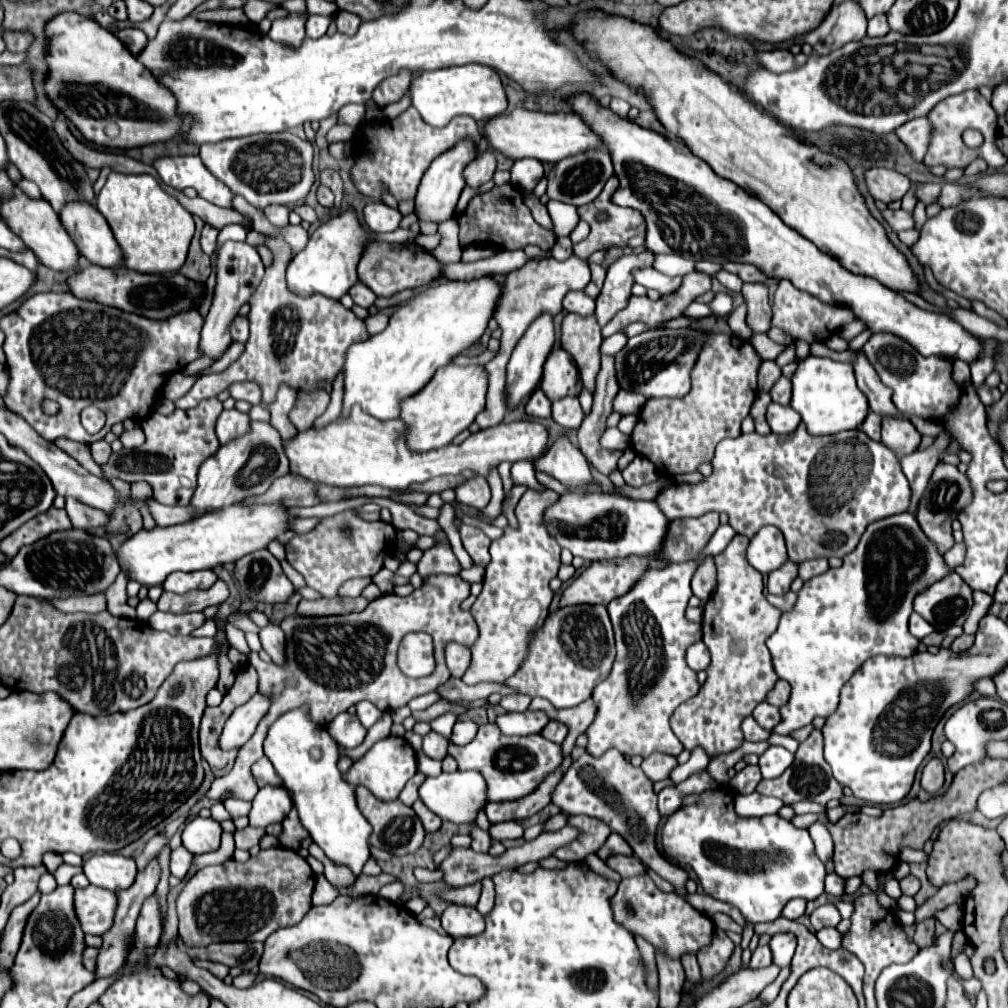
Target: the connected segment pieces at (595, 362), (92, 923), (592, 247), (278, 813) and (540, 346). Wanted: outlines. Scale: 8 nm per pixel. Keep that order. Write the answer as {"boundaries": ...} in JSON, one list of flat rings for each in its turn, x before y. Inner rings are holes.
{"boundaries":[[[567,314,561,322,561,348,567,350,581,374,583,386,595,390,595,376,599,372,599,346,603,342,601,326,591,316]],[[87,886,75,892,75,912,85,934,105,934,115,920,117,894,99,888]],[[611,176,611,178,607,180,607,184,605,184,601,196,597,196,597,200,593,200,591,204,585,204,583,208,579,208,579,216,591,226,591,232,589,232,589,236,587,236,583,242,573,244,573,254,575,254,575,256,587,260,587,258,589,258,593,252,597,252,597,250,609,250,609,248,613,248,613,246,639,248,639,246,645,244,645,220,643,220,643,216,641,216,637,210,621,208,621,206,615,206,615,204,611,202,611,196,613,196,613,192,617,190,617,186,619,186,617,176],[599,212,605,212,605,214,607,214,607,220,599,220,599,218,597,218]],[[263,786,253,798,249,822,253,828,265,828,273,822,281,822,291,808,291,798,283,786]],[[543,314,539,320,535,320,529,330,523,334,523,338,517,342,509,364,507,364,507,380,505,380,505,400,509,410,515,410,523,398,527,398,539,384,541,380,541,372,543,372,543,364,553,348,555,342,555,330,553,330,553,318,549,314]]]}

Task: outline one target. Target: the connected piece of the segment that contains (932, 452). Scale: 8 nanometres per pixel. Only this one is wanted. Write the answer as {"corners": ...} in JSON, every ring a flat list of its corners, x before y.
{"corners":[[941,432,941,436,937,438,937,442,927,448,927,450,917,450,917,452,911,452,909,456,903,456,901,458,901,468,903,468,903,474,907,476,909,484,911,484,911,504,907,508,909,514,915,514,917,510,917,504,931,480,931,474,937,466,937,460,939,460,939,452,945,450,947,442,949,442,949,432]]}

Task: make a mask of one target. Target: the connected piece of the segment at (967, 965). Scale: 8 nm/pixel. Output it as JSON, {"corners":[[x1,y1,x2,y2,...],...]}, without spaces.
{"corners":[[964,948,954,959,955,973,963,979,971,979,973,976,973,970,969,958,965,954]]}

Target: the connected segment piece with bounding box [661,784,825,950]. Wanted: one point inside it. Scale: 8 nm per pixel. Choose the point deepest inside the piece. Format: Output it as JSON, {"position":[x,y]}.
{"position":[757,865]}

